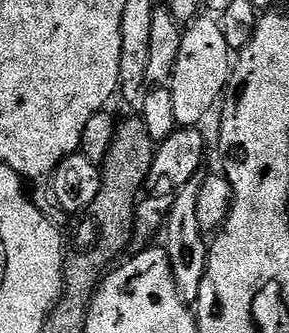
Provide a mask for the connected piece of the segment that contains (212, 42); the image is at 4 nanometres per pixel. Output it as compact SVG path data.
M196 17L186 24L181 41L181 49L177 53L177 65L173 69L169 86L173 97L173 117L180 128L200 126L199 122L210 113L216 110L217 104L222 100L228 83L231 82L233 70L233 52L231 46L225 41L225 33L218 22L211 19Z

